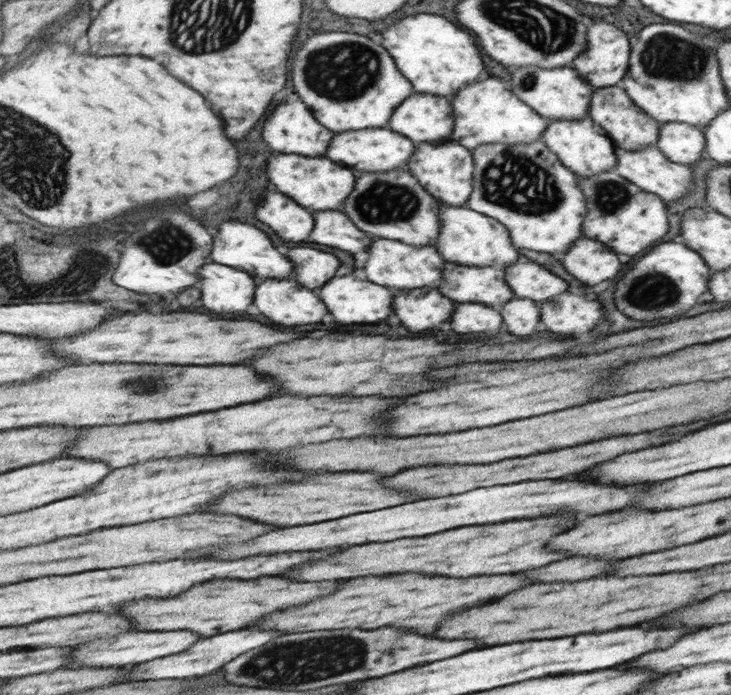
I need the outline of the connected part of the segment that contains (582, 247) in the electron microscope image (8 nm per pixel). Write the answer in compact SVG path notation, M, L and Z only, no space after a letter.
M580 238L578 242L574 242L574 246L565 255L562 262L564 268L588 286L600 282L606 284L606 280L614 280L622 270L622 262L618 260L618 256L602 242L590 238Z

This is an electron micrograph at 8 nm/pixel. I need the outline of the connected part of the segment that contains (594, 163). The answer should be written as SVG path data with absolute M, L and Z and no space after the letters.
M589 116L578 120L552 120L545 130L544 136L541 137L541 140L554 154L557 154L557 157L561 159L562 163L577 175L577 178L605 173L617 164L616 146L614 145L613 139L605 127L595 123Z

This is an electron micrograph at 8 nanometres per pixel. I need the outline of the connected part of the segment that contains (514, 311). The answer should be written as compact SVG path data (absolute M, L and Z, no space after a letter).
M510 300L502 306L502 318L506 318L506 328L516 336L530 336L536 332L536 316L540 318L540 310L532 300Z

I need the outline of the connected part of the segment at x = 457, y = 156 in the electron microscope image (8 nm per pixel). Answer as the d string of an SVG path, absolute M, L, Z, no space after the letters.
M451 139L444 141L444 144L421 142L416 143L407 168L417 177L418 182L443 205L464 206L468 196L472 194L472 172L474 172L472 158L472 151L468 147Z

